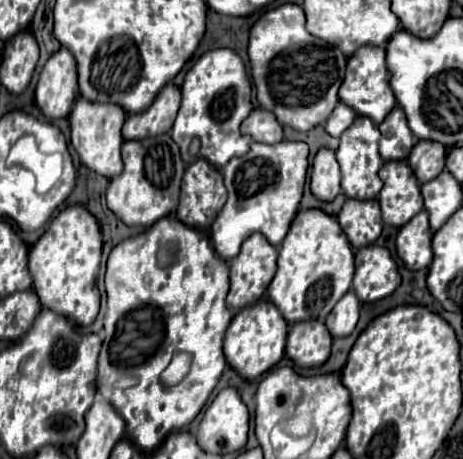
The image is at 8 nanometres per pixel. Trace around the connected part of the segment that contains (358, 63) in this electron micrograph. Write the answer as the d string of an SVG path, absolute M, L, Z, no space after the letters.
M363 46L347 60L347 74L345 74L345 80L339 88L339 98L347 106L351 106L359 116L367 116L375 124L381 124L383 118L387 116L387 112L391 112L391 108L395 108L395 104L397 104L395 94L391 92L389 78L391 78L391 72L387 68L385 48Z

